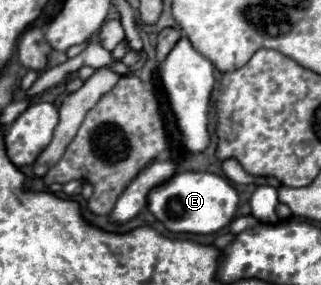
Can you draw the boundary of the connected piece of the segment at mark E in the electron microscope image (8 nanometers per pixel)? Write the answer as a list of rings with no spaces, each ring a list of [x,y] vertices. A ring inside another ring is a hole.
[[[182,171],[150,193],[148,209],[154,213],[158,221],[166,225],[168,231],[206,235],[220,231],[234,219],[238,209],[238,193],[228,183],[228,179],[220,175]]]

